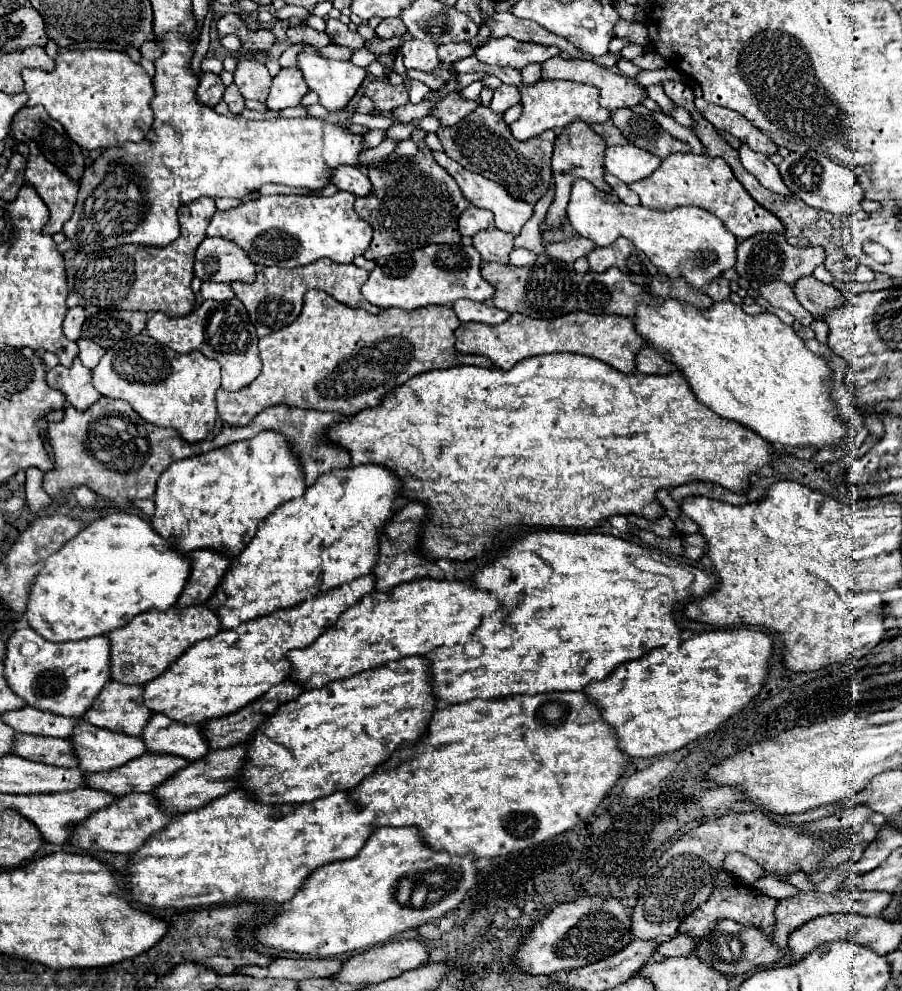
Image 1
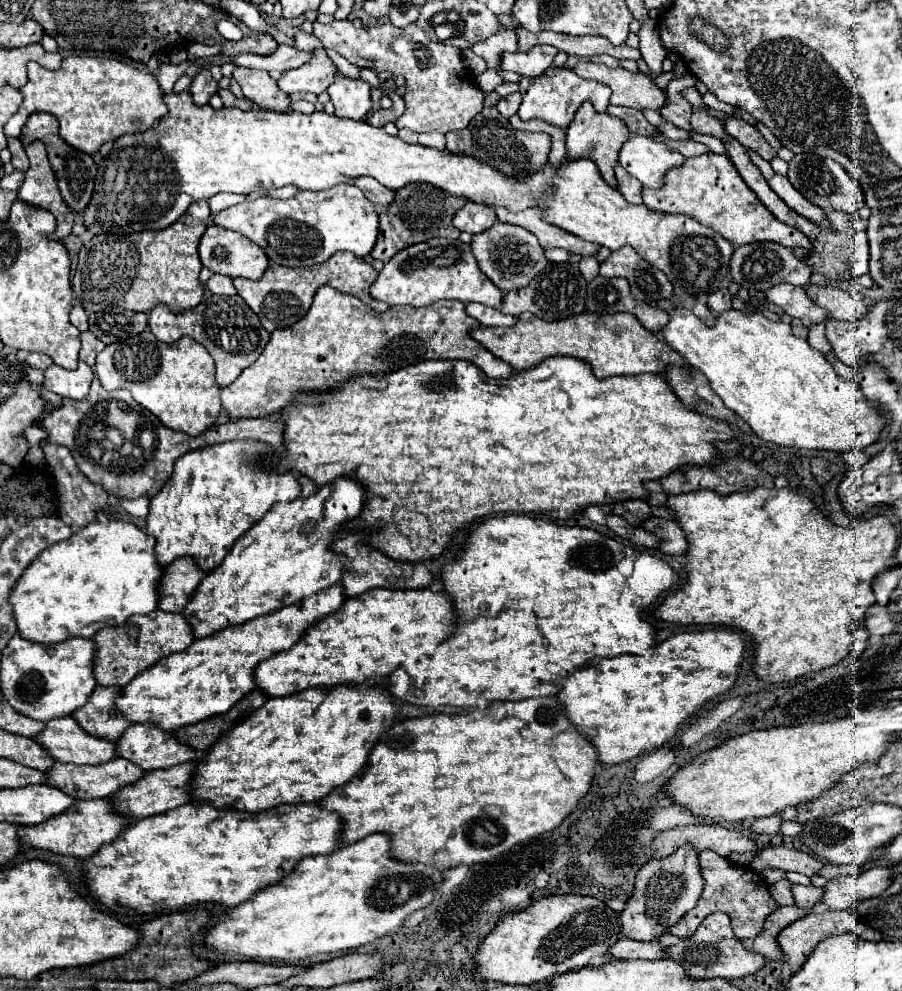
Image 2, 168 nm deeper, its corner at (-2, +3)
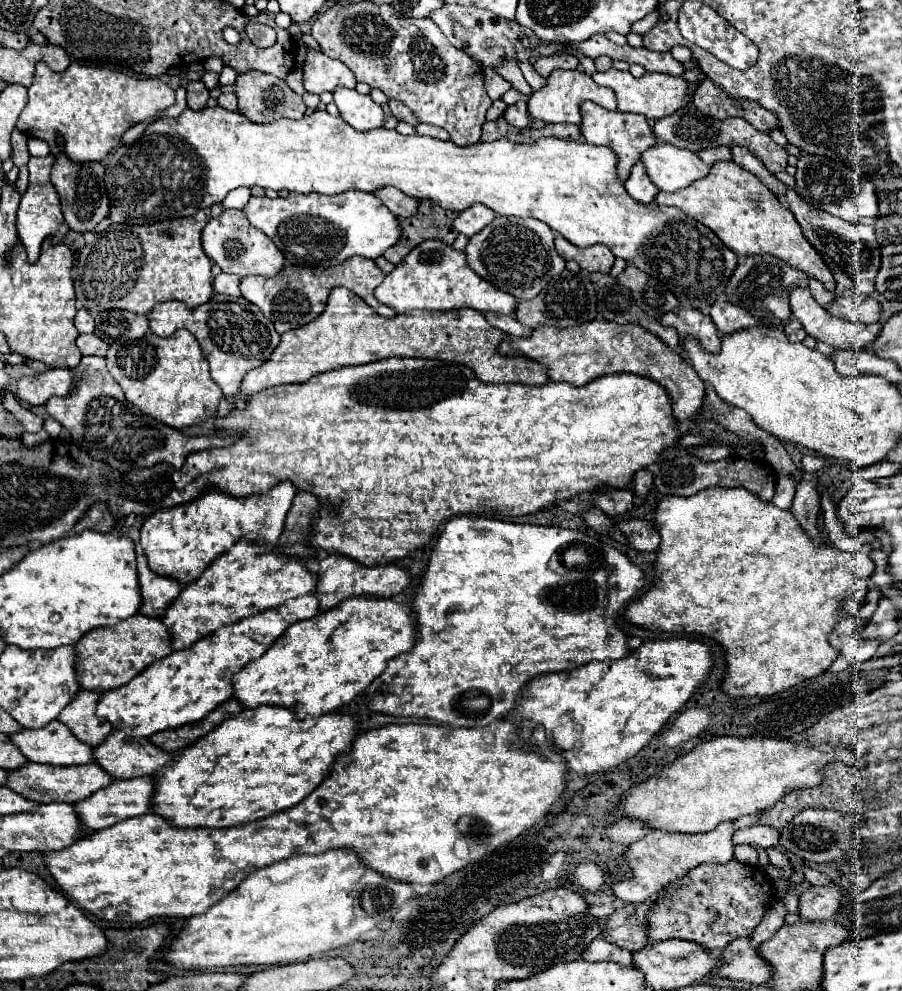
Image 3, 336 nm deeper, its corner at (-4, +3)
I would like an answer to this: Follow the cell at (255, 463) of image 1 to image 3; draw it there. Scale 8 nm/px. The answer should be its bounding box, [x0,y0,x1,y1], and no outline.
[140,482,296,586]

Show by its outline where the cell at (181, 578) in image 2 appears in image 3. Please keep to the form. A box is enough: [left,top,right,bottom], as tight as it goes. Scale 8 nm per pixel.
[138,554,182,618]

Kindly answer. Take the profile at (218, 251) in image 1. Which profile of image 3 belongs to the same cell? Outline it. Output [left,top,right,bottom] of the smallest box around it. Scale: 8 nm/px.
[202,210,284,278]

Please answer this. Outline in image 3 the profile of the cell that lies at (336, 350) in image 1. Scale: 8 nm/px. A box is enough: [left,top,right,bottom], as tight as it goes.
[240,288,550,400]

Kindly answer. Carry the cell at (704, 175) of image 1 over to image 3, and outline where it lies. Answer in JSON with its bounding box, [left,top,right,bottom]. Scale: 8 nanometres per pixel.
[656,162,836,290]

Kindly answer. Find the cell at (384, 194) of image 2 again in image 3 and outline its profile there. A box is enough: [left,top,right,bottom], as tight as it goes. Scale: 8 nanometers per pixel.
[376,188,418,218]

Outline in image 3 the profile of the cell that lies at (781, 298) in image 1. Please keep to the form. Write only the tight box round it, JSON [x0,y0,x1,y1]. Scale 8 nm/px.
[790,288,876,352]

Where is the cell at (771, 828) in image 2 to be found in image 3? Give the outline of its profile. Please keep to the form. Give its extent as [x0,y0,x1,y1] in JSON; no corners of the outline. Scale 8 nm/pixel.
[612,822,734,902]

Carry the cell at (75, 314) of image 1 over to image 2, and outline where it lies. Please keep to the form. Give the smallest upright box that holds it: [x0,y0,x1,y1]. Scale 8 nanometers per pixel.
[70,306,88,332]

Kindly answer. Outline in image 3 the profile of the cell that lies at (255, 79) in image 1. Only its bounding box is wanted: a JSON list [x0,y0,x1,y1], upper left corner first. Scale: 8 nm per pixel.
[236,72,306,124]

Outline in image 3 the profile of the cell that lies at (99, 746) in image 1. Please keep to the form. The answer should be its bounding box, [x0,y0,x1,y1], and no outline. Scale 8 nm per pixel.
[8,720,92,766]

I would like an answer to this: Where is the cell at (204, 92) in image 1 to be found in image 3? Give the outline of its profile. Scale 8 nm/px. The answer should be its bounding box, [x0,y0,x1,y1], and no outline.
[186,82,210,110]

